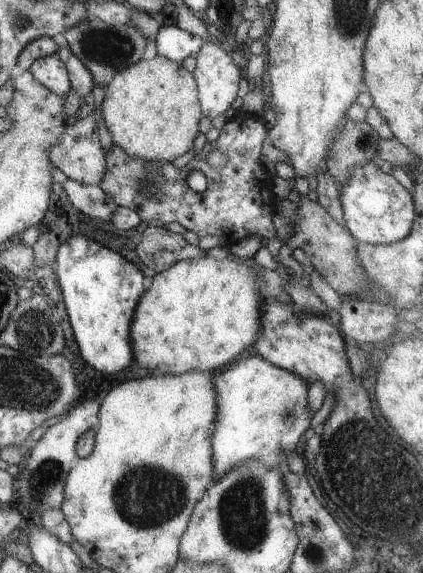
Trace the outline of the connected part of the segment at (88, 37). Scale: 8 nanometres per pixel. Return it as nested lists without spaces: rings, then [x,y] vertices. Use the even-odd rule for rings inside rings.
[[[99,19],[84,20],[78,26],[66,30],[64,36],[68,46],[70,46],[69,50],[90,72],[95,85],[102,86],[102,88],[106,88],[120,70],[142,61],[148,50],[146,47],[148,42],[141,30],[138,27],[130,26],[130,24],[112,26],[106,24],[106,22],[101,22]]]

